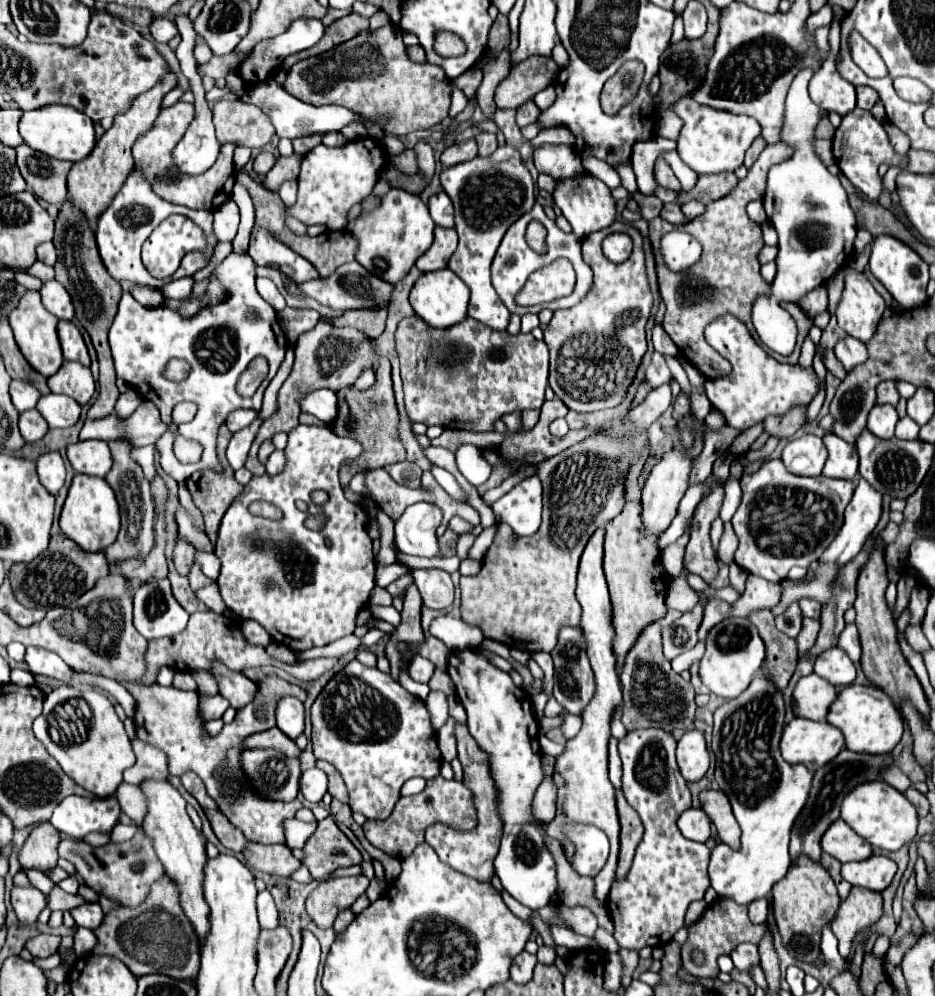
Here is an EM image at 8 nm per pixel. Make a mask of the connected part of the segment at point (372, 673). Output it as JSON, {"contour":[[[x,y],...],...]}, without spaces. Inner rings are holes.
{"contour":[[[357,658],[321,690],[311,706],[311,724],[315,758],[333,764],[341,772],[351,796],[351,810],[371,820],[391,816],[401,796],[401,786],[409,778],[421,776],[429,780],[439,774],[441,752],[423,700],[411,696],[389,674],[363,666]],[[333,720],[337,728],[333,728]]]}

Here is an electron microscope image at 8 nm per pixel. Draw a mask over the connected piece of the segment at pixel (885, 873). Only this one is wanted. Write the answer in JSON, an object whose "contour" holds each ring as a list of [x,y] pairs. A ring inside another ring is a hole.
{"contour":[[[877,854],[865,862],[847,862],[841,868],[843,880],[847,880],[851,886],[867,888],[873,892],[883,892],[891,884],[895,872],[897,864],[891,858]]]}

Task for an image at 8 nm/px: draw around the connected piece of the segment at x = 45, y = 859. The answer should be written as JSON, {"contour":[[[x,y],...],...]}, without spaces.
{"contour":[[[39,824],[23,844],[19,852],[19,862],[25,870],[35,868],[45,874],[51,872],[57,864],[57,844],[59,844],[59,832],[49,824]]]}

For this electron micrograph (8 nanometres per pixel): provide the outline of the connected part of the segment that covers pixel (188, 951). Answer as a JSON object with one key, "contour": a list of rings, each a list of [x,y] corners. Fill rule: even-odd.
{"contour":[[[161,876],[149,890],[147,900],[135,908],[131,906],[115,906],[109,914],[105,914],[103,924],[95,930],[97,946],[93,948],[93,954],[107,954],[119,958],[135,976],[143,974],[165,974],[171,978],[181,980],[195,980],[199,974],[199,938],[195,934],[193,924],[185,916],[183,908],[179,906],[179,888],[169,876]]]}

